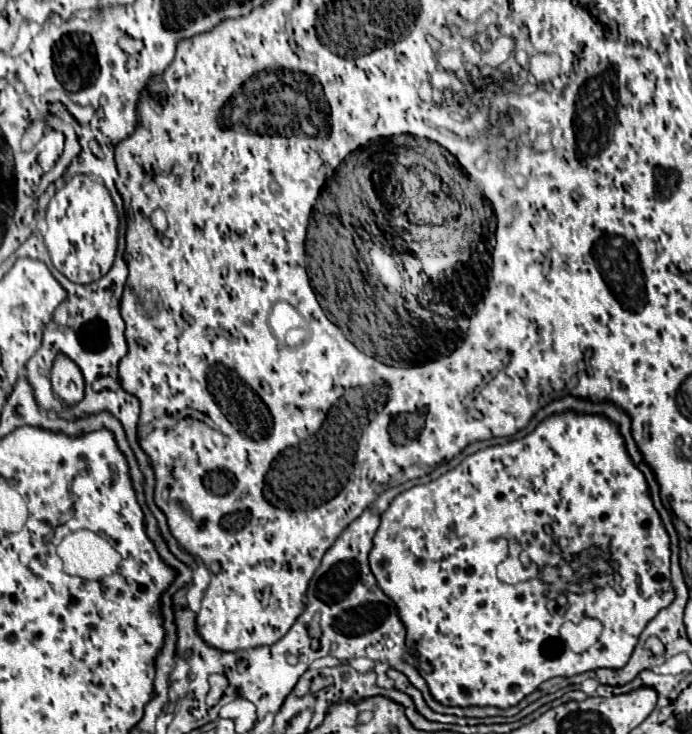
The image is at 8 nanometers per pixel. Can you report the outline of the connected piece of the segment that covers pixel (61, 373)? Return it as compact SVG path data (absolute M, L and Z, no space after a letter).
M63 354L57 356L49 378L51 378L55 394L65 404L75 404L83 398L83 376L81 376L79 368Z

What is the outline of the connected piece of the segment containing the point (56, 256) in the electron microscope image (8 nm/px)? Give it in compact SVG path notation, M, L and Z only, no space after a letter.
M77 174L73 178L69 178L65 182L65 186L59 188L55 192L55 196L51 198L45 220L49 226L47 234L45 234L45 244L47 244L47 250L51 254L53 266L61 274L65 274L75 284L89 284L89 282L95 282L109 272L109 268L113 266L113 260L115 260L115 252L117 252L119 216L117 216L117 208L113 204L113 198L103 182L93 180L89 174Z

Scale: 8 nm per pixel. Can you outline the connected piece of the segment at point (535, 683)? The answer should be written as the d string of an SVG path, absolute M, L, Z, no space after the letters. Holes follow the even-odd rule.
M565 410L561 414L547 416L525 438L511 440L507 444L499 444L499 446L493 446L493 448L483 448L483 450L467 456L459 466L455 466L447 474L439 476L437 480L413 486L413 488L401 492L399 496L395 496L393 502L389 504L389 508L381 516L381 526L379 526L377 534L375 534L375 538L373 538L373 550L369 554L369 566L371 566L371 572L377 578L379 588L397 606L399 618L401 618L401 622L405 626L405 632L407 632L407 642L405 644L411 646L411 642L413 642L415 648L417 648L417 654L431 664L431 674L423 674L423 678L425 678L425 682L427 682L427 686L431 690L431 696L437 702L441 702L443 706L461 706L461 708L469 708L469 706L513 708L525 696L535 692L541 686L541 682L547 682L551 678L557 678L557 676L569 678L569 676L577 676L577 674L583 674L583 672L589 672L589 670L597 670L597 668L621 670L629 662L629 658L633 654L633 648L637 644L637 638L643 632L643 628L649 624L649 620L653 620L659 610L667 608L675 600L675 590L671 586L671 570L669 570L669 566L671 566L671 540L669 540L669 534L667 534L667 530L665 530L665 526L661 522L659 512L653 506L653 500L651 500L651 494L649 494L649 486L647 486L647 480L645 480L643 472L631 462L631 458L627 454L625 440L621 436L621 432L619 432L619 424L615 424L615 422L611 422L611 420L607 420L605 416L599 416L599 414L581 414L581 412L573 412L573 410ZM555 536L557 538L565 536L569 540L569 546L565 550L565 558L567 560L569 560L569 556L567 556L569 552L583 552L587 546L597 546L597 548L609 548L613 560L619 564L619 570L615 574L613 584L609 582L607 586L603 586L605 590L585 592L583 594L583 598L581 598L583 604L585 604L583 608L563 610L559 606L561 602L559 602L557 594L553 594L549 590L549 584L545 584L545 578L543 580L527 580L527 582L511 586L511 584L499 582L497 576L495 576L497 564L501 560L505 560L505 556L507 556L507 540L517 538L525 546L525 556L531 558L533 562L537 562L539 566L545 566L549 562L549 542L547 540L555 540ZM581 618L597 618L603 624L603 632L601 632L601 636L599 636L595 646L591 646L589 650L585 650L581 654L575 654L559 638L559 628L561 628L561 624L565 620L577 622Z

